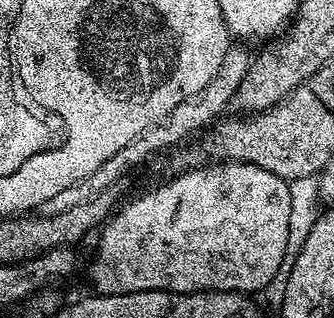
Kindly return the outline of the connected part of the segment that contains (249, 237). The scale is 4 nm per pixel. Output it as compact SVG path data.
M215 161L210 165L199 165L176 179L160 185L156 191L147 191L136 197L132 203L120 206L102 224L99 235L99 248L95 251L95 260L91 263L91 283L96 292L101 295L128 295L138 291L172 291L178 295L188 295L194 291L238 291L240 293L261 293L269 281L279 270L281 261L286 257L286 241L289 234L289 189L281 177L269 173L269 169L261 169L252 163L233 163L230 161Z

